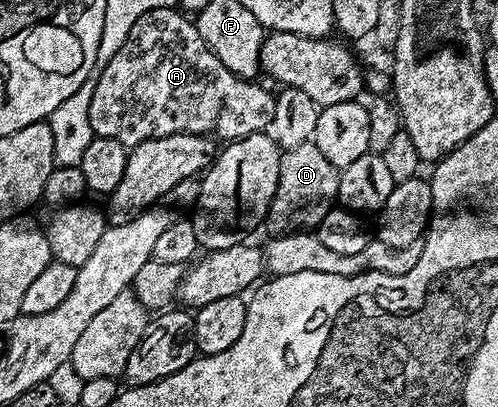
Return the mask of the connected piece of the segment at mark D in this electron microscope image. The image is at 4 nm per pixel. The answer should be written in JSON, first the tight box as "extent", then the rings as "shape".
{"extent":[267,141,340,236],"shape":[[[315,141],[303,142],[298,148],[285,150],[280,155],[280,175],[278,188],[268,205],[267,226],[272,228],[271,233],[283,236],[295,231],[308,218],[308,213],[319,202],[327,198],[335,199],[340,188],[340,170],[334,165],[323,150],[316,147]]]}

